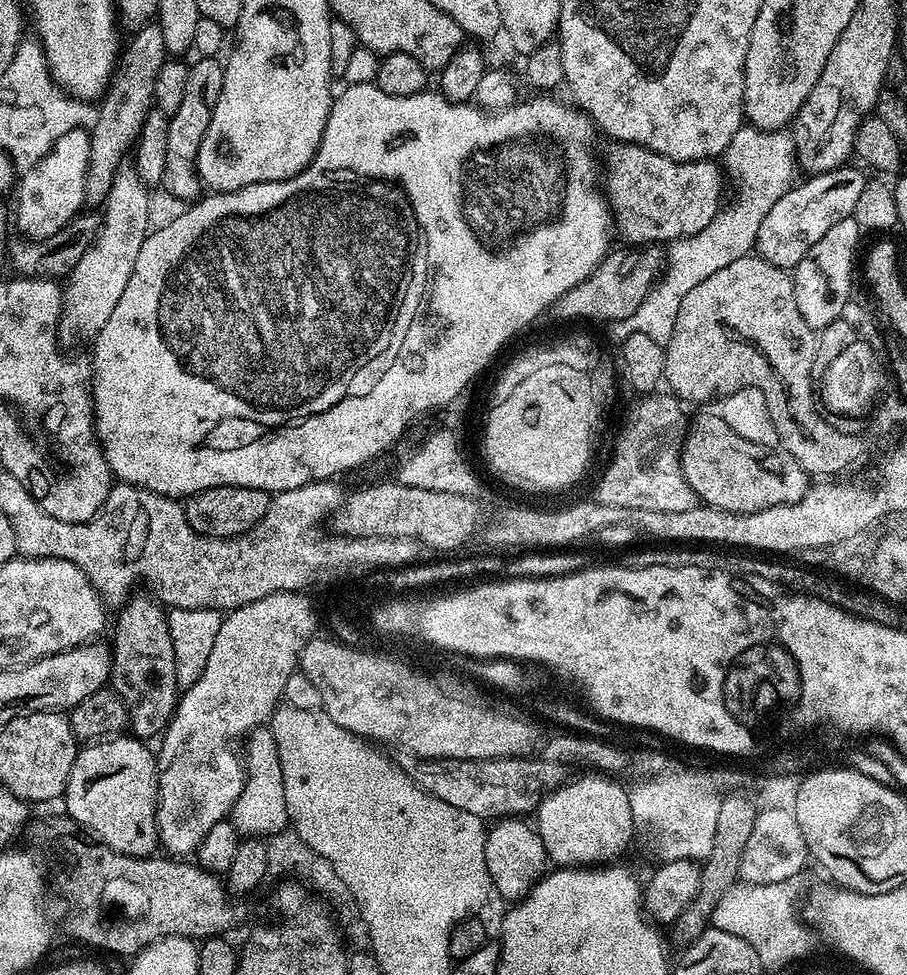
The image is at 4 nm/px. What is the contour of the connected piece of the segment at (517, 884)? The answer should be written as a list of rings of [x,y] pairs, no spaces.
[[[501,818],[487,829],[484,837],[486,846],[486,870],[492,879],[495,895],[507,902],[519,902],[529,896],[532,887],[544,879],[550,868],[548,851],[539,832],[524,818]]]

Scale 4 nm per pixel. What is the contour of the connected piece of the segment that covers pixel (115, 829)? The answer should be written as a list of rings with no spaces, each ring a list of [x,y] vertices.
[[[105,738],[77,751],[62,804],[68,807],[71,819],[99,837],[112,851],[148,858],[160,844],[156,827],[158,764],[153,749],[151,752],[143,739],[120,739],[124,738]]]

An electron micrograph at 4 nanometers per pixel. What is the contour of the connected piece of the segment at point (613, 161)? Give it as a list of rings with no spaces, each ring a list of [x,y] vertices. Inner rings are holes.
[[[616,142],[611,146],[613,148],[608,152],[609,165],[606,166],[606,176],[614,176],[614,180],[606,182],[614,184],[606,184],[606,190],[610,206],[620,208],[620,212],[614,216],[615,231],[617,228],[621,238],[632,243],[629,245],[648,246],[644,244],[660,243],[663,245],[665,242],[680,240],[683,236],[693,236],[698,230],[710,226],[710,222],[720,212],[722,201],[725,199],[723,198],[725,173],[715,159],[671,160],[637,144]]]

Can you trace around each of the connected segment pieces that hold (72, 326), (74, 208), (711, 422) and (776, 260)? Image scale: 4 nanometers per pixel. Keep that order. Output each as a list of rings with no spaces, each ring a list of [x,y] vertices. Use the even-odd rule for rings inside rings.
[[[124,166],[117,172],[110,194],[102,205],[102,223],[96,241],[86,254],[82,254],[82,262],[78,262],[72,275],[67,277],[59,326],[61,333],[92,338],[102,330],[102,326],[106,326],[106,322],[110,322],[110,314],[114,314],[114,306],[118,306],[126,282],[130,282],[134,262],[138,262],[138,250],[142,250],[145,238],[150,235],[148,192],[135,167]]]
[[[83,127],[75,128],[67,131],[38,163],[25,169],[16,188],[16,216],[14,212],[14,224],[21,235],[31,241],[45,240],[75,219],[81,211],[80,206],[85,203],[85,172],[89,166],[91,145],[91,135]]]
[[[720,414],[691,421],[680,461],[686,482],[707,507],[727,512],[757,512],[776,504],[793,504],[808,493],[809,473],[788,451],[760,448],[736,434]]]
[[[841,166],[829,172],[809,175],[805,184],[797,183],[786,194],[782,194],[782,198],[778,198],[778,202],[774,202],[774,206],[770,206],[770,214],[766,214],[766,218],[762,218],[762,226],[758,226],[755,251],[760,259],[770,262],[775,268],[795,270],[798,262],[802,262],[802,258],[806,258],[810,246],[814,246],[814,242],[820,241],[822,234],[826,234],[826,230],[830,230],[830,226],[838,226],[838,222],[849,219],[855,213],[858,197],[862,195],[866,183],[866,176],[863,176],[858,169],[848,167]]]

